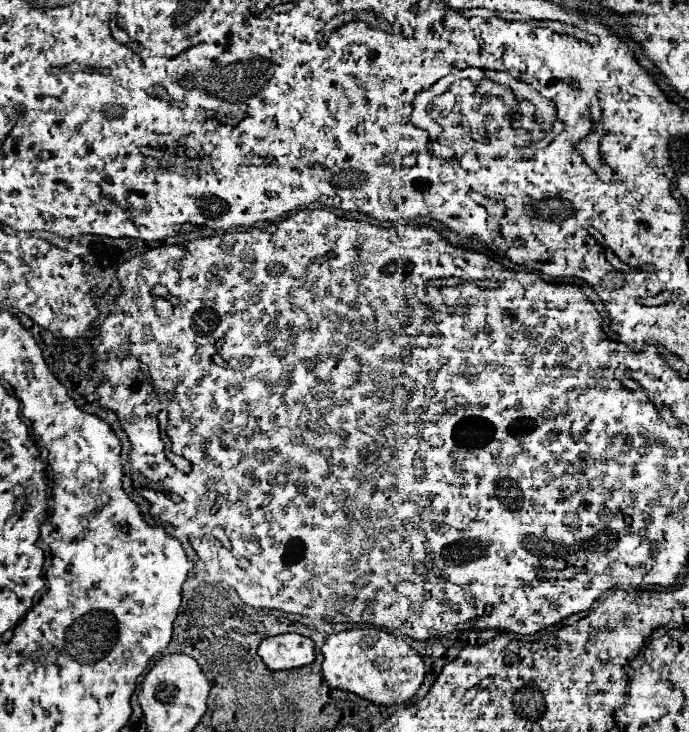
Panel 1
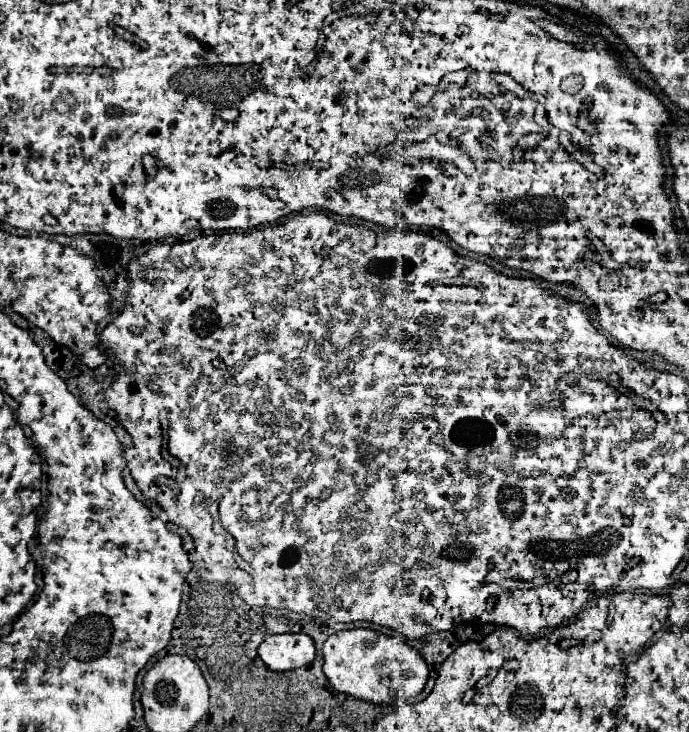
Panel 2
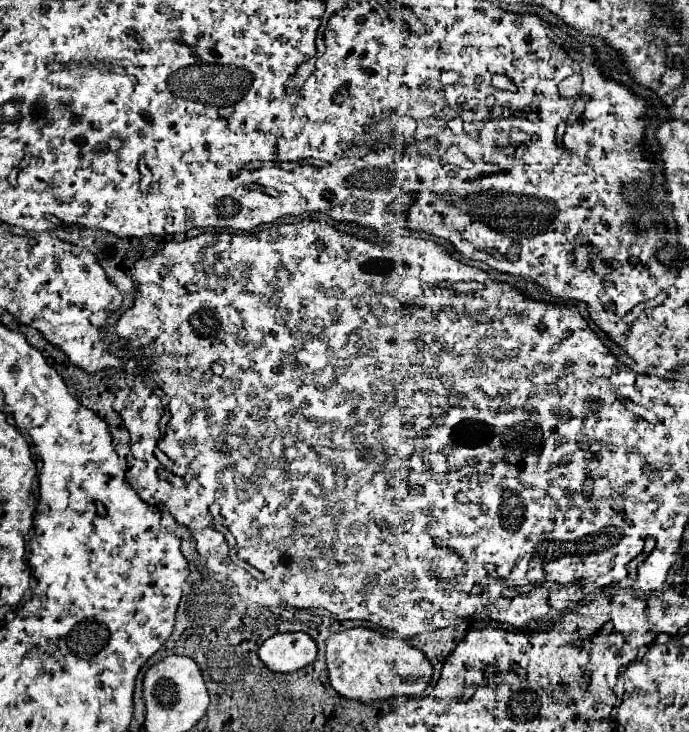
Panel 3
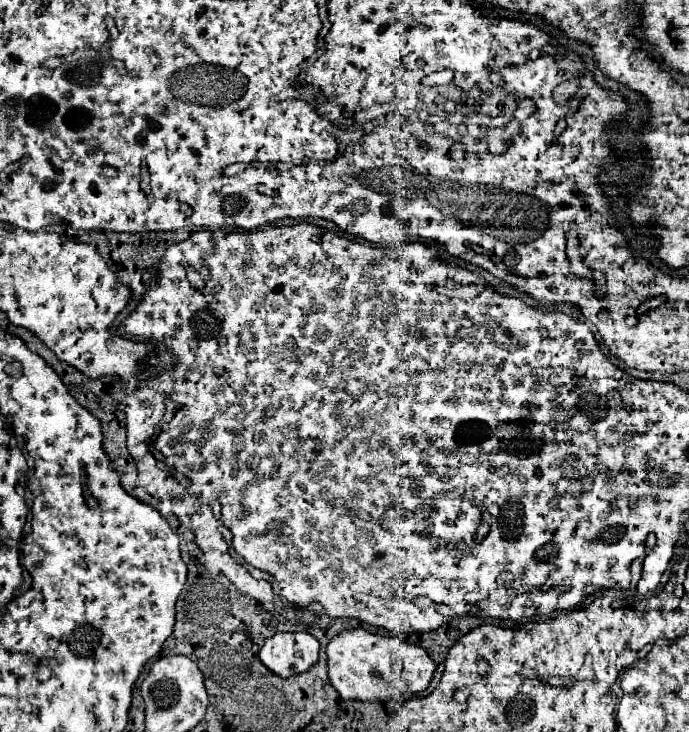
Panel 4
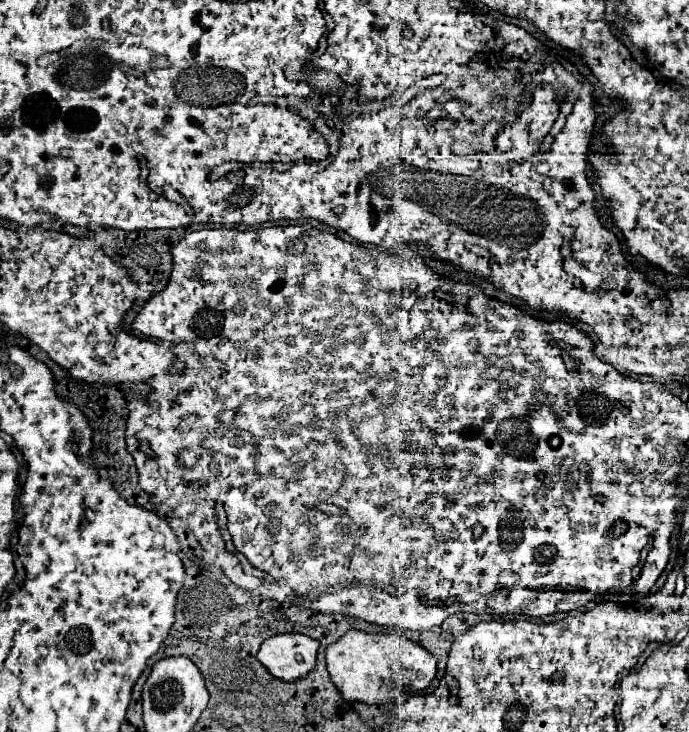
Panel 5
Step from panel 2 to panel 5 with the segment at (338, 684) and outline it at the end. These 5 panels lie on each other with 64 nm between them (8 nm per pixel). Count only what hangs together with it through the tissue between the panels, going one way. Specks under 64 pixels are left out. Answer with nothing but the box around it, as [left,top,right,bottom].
[326,630,436,704]

